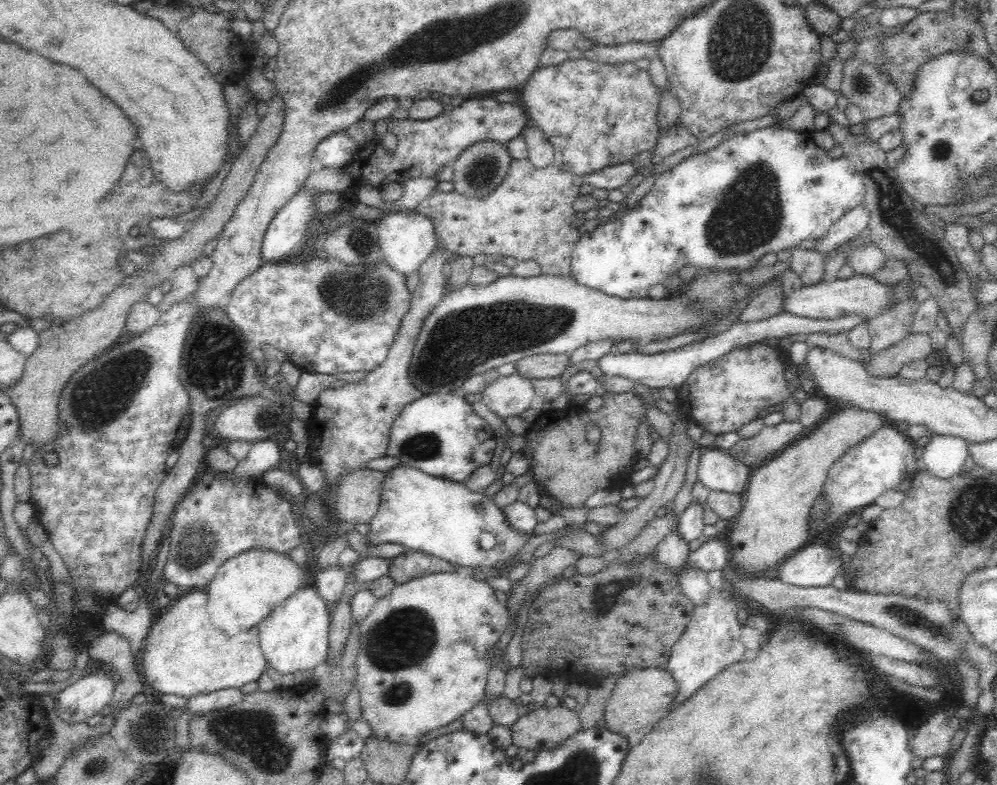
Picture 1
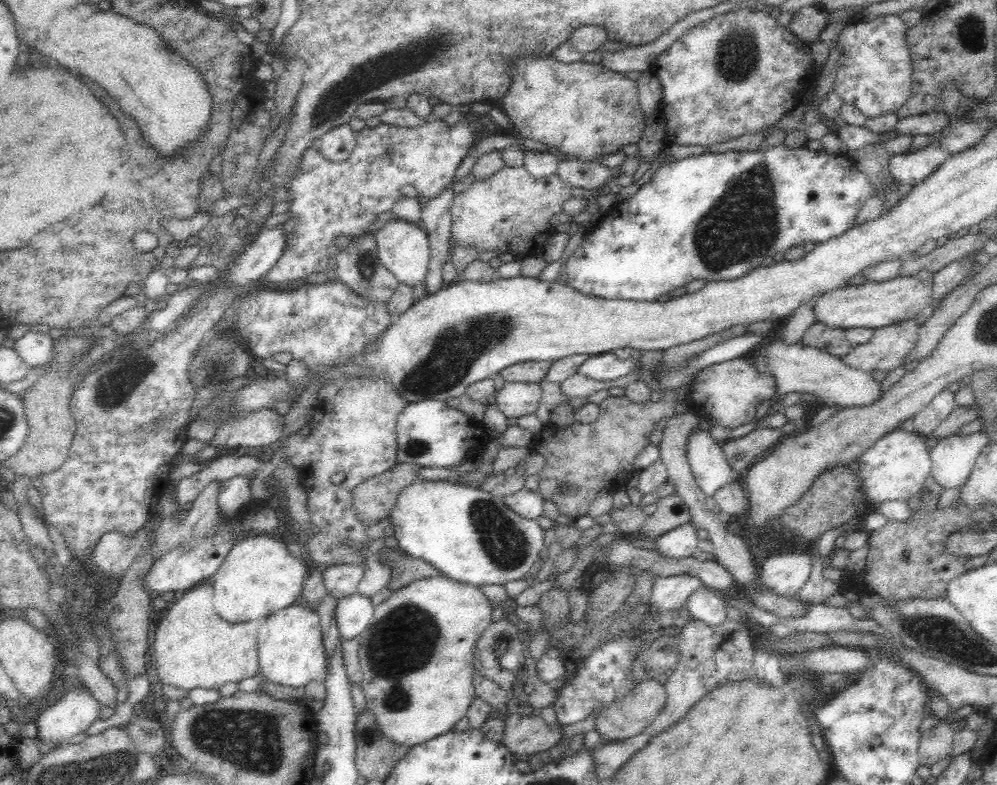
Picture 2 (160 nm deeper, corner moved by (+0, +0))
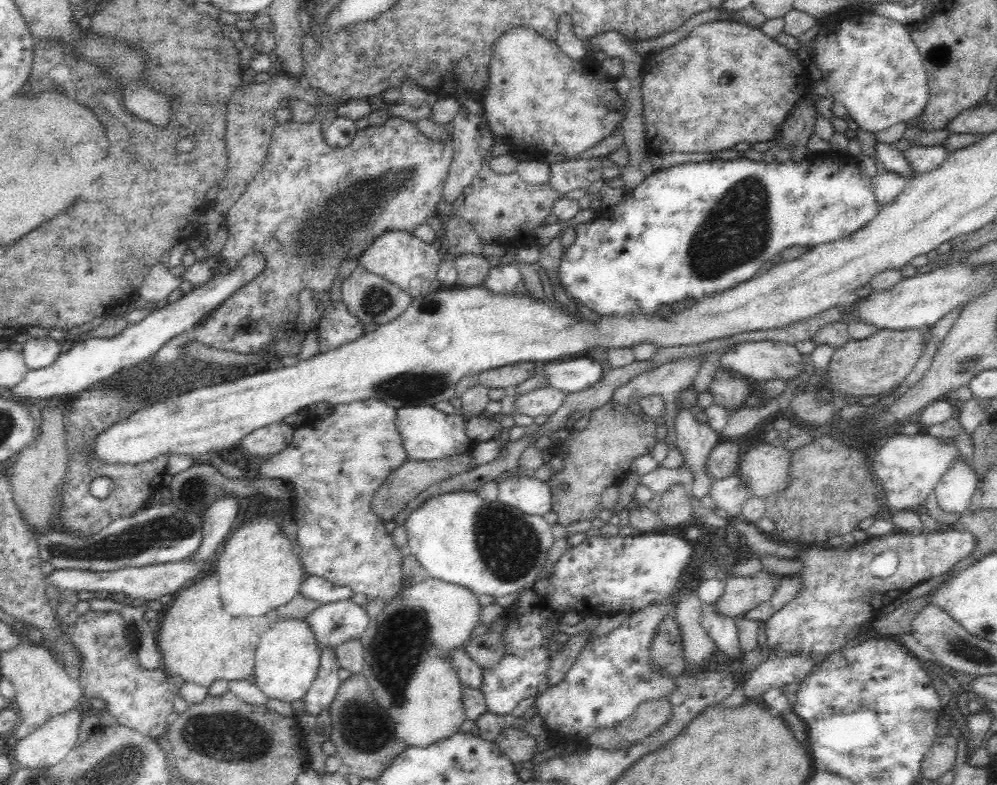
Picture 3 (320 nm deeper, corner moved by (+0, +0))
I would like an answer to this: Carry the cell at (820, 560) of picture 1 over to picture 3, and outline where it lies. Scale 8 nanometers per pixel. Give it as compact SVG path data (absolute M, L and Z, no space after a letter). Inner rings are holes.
M765 569L749 577L728 576L725 580L724 592L710 605L716 613L734 618L768 600L776 590L778 580L780 576Z

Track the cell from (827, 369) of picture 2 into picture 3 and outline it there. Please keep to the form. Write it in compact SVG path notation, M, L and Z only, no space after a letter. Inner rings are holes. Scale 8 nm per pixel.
M744 342L722 354L719 366L748 378L749 380L784 379L802 372L802 356L794 345L778 342Z

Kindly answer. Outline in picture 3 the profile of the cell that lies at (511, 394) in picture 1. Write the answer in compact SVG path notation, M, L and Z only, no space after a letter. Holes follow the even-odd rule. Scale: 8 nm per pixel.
M552 387L538 388L515 399L515 410L537 421L552 416L560 410L566 393Z

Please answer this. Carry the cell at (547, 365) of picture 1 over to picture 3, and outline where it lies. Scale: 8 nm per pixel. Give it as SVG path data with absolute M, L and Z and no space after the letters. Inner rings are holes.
M520 362L500 368L490 368L490 370L482 370L478 380L482 386L489 388L515 387L532 377L532 372L537 366L538 364L532 362Z

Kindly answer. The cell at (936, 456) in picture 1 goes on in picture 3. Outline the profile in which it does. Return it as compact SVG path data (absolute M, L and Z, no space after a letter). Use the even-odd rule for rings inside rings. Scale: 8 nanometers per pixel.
M956 459L953 465L944 473L944 476L941 476L934 490L938 507L948 514L959 514L960 516L960 514L968 510L976 487L977 478L972 467L967 466L962 459Z

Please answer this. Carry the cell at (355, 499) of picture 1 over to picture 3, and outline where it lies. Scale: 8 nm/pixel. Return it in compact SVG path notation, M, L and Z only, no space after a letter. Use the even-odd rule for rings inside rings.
M470 450L458 452L458 454L450 454L446 458L436 460L413 461L407 458L402 466L399 466L385 478L383 485L375 492L374 498L369 505L380 518L390 521L399 512L402 512L408 502L433 484L446 480L451 476L471 471L478 465L480 464L475 464L475 458Z

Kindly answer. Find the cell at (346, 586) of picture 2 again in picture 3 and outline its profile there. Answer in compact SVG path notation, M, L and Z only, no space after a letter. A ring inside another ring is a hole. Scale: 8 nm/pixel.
M306 575L302 584L300 584L299 592L304 599L314 600L318 604L328 604L346 600L352 597L352 589L346 586L332 585L330 581L318 577Z

